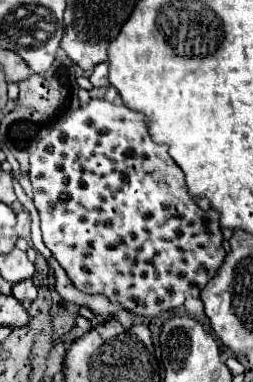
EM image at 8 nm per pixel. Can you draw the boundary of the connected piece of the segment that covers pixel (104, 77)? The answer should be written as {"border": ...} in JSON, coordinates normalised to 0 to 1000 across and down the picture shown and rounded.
{"border":[[[387,165],[356,196],[372,228],[427,228],[427,165]]]}

